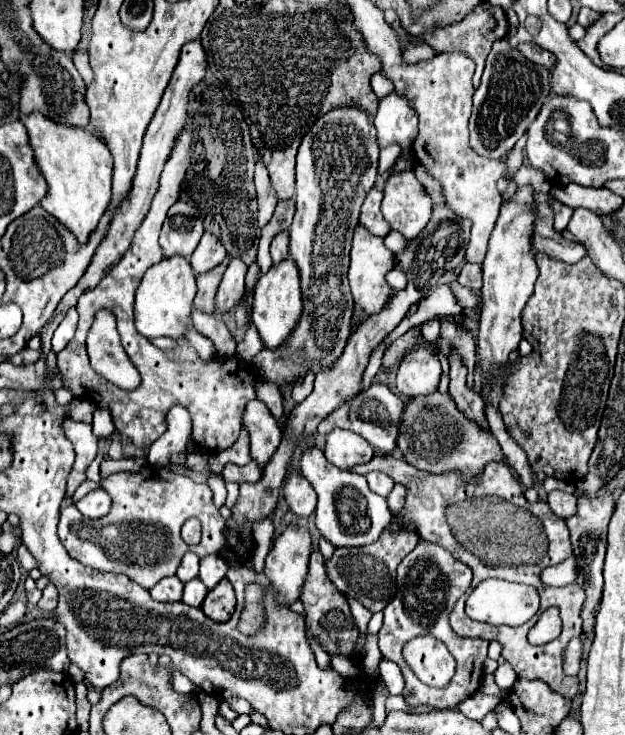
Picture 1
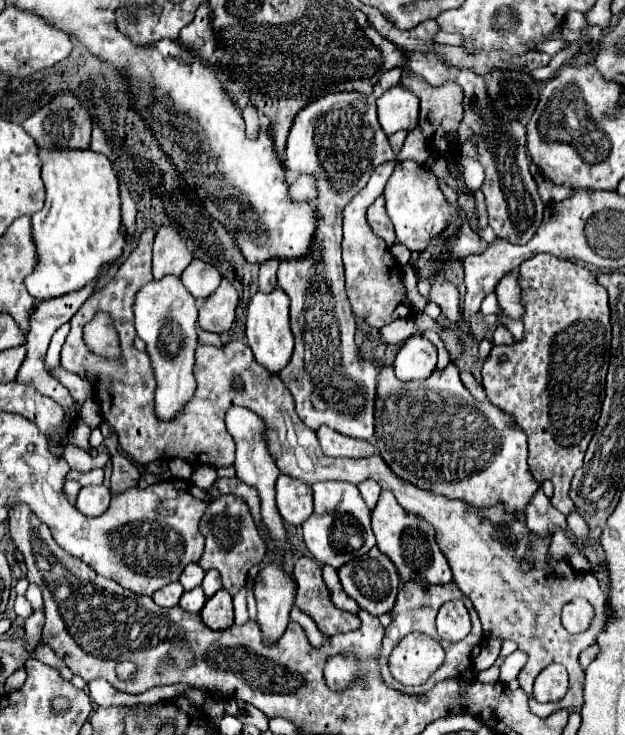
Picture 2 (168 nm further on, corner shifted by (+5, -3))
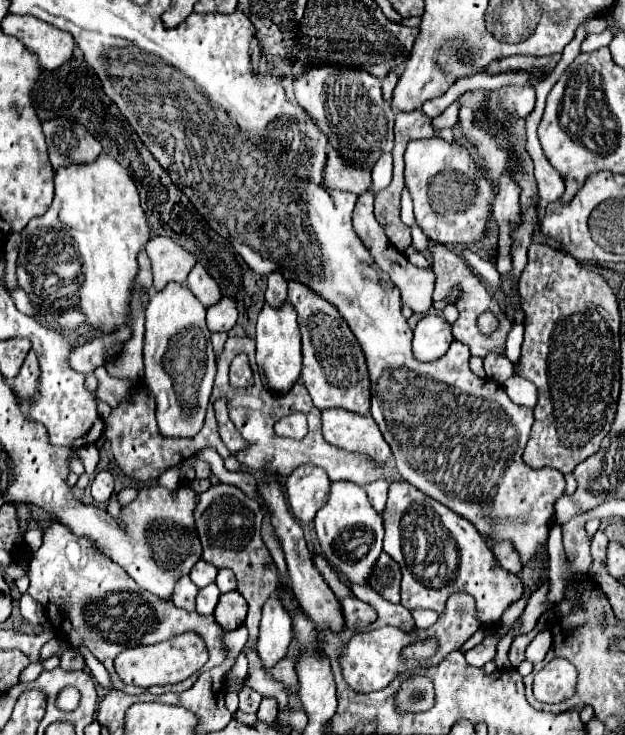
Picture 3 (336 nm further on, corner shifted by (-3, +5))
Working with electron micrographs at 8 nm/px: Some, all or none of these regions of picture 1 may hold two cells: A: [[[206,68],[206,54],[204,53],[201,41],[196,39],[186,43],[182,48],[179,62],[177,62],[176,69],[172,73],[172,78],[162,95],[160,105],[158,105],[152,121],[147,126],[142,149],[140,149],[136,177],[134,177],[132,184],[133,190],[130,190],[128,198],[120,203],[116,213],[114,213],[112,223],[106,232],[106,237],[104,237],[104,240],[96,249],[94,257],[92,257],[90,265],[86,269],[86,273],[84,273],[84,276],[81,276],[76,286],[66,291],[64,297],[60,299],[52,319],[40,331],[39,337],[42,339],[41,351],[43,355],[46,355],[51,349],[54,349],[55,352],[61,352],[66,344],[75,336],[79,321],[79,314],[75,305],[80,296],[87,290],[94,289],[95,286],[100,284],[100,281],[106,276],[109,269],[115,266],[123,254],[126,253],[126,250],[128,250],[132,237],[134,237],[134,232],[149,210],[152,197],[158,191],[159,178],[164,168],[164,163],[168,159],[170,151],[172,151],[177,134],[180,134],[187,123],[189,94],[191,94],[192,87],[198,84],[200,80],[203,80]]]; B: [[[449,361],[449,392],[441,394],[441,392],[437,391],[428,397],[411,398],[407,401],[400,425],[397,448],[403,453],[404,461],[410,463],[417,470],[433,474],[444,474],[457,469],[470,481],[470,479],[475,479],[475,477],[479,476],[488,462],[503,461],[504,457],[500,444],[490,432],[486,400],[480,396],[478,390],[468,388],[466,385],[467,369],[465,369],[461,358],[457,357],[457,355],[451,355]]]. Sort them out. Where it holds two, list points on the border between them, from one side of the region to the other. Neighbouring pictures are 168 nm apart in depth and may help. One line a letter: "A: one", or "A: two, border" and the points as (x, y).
A: two, border (74, 306), (65, 313), (52, 332), (51, 348)
B: two, border (449, 392), (451, 400), (458, 410), (482, 431), (489, 432)

